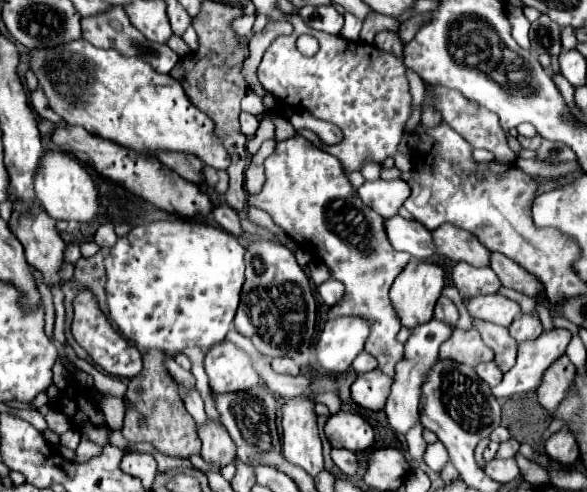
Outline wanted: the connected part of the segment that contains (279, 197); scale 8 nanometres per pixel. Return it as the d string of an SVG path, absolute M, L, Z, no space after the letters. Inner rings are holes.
M295 135L287 141L279 141L273 155L265 159L265 175L267 175L267 181L263 189L257 195L249 195L249 205L261 211L267 211L277 227L281 227L297 245L311 251L319 261L323 261L329 267L331 277L345 285L345 293L341 301L337 301L329 309L327 319L337 319L337 317L365 319L371 329L365 343L365 351L377 359L379 371L383 371L387 377L395 377L395 365L405 359L405 347L403 343L397 341L401 321L389 299L389 287L393 279L401 273L401 269L407 265L411 255L393 249L393 245L389 243L387 231L383 227L383 217L359 199L359 195L355 193L355 187L345 177L345 171L339 159L317 149L305 137Z

